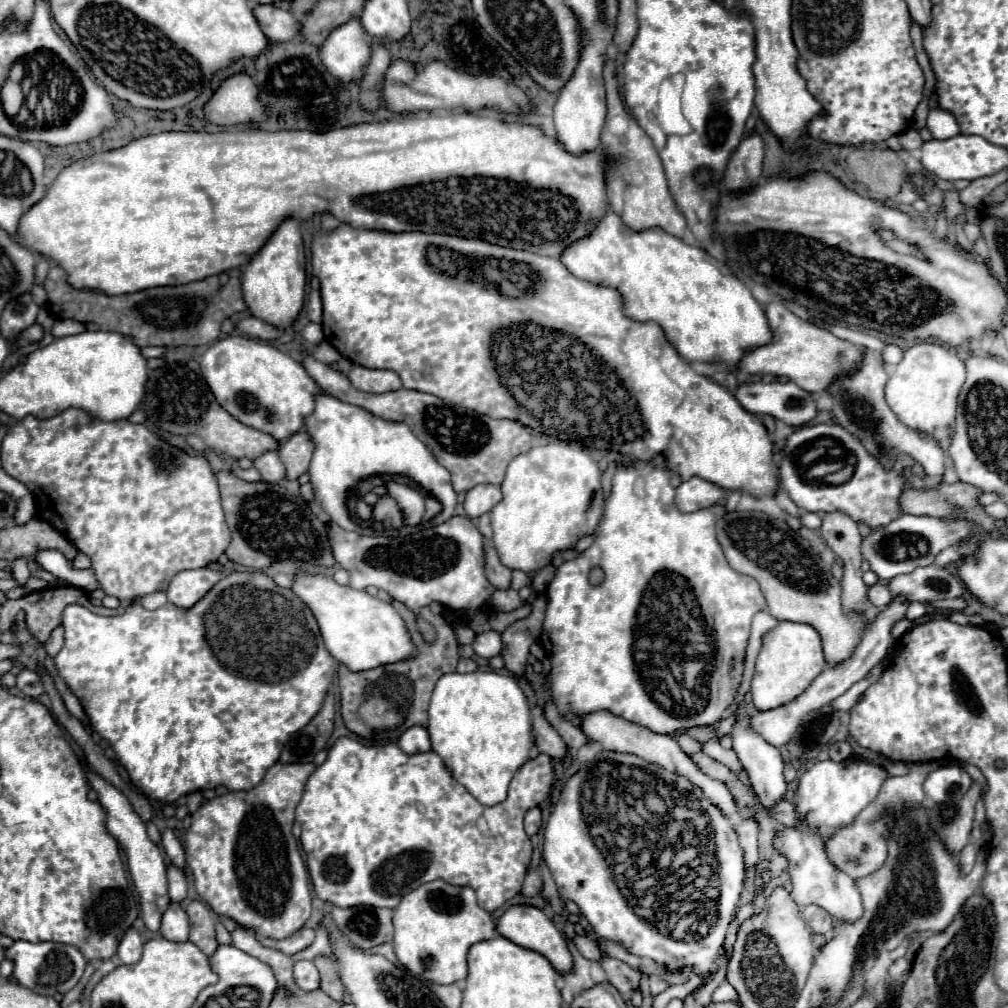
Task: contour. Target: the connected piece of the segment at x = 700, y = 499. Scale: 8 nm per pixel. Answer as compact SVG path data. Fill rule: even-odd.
M691 477L683 481L675 491L675 505L681 513L693 513L715 505L719 499L725 497L725 491L701 477Z

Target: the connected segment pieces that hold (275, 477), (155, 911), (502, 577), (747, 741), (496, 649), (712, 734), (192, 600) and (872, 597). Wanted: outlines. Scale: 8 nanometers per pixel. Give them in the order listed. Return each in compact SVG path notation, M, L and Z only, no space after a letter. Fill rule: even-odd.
M269 451L265 455L261 455L259 459L253 461L253 465L259 469L261 479L267 483L277 483L281 479L285 479L285 465L281 463L279 455L275 451Z
M87 771L89 775L89 783L91 787L99 793L99 803L105 807L107 815L109 815L109 833L119 841L119 845L123 847L123 851L127 853L127 863L129 863L129 873L133 879L133 885L141 897L141 915L143 921L147 925L147 929L151 929L153 933L159 931L161 925L161 917L165 913L165 909L169 907L171 899L167 893L167 865L163 859L161 849L147 837L145 831L145 823L139 819L139 815L133 811L133 807L129 805L129 801L109 783L105 783L105 779L101 779L99 775Z
M491 545L485 547L485 557L487 557L485 571L487 571L491 585L499 591L511 589L511 571L505 565L501 565L501 561L497 559L497 551Z
M743 719L743 721L739 721L739 723L733 727L733 731L731 731L731 735L733 735L733 751L737 753L737 757L739 757L741 765L743 765L743 769L747 771L749 781L751 781L751 787L753 787L757 799L761 801L761 805L765 807L765 811L767 811L769 815L773 815L773 813L775 813L775 807L777 807L781 801L785 801L785 795L787 795L787 783L785 783L785 779L783 779L783 765L785 765L785 763L783 763L781 751L779 751L777 747L765 743L759 735L753 735L753 731L747 729L747 723L749 723L749 721Z
M485 631L485 633L477 633L475 641L473 641L473 649L479 657L483 659L493 659L497 655L501 655L503 651L503 639L501 633L497 631Z
M701 725L701 727L691 727L691 729L687 729L685 731L685 735L689 735L693 741L697 741L697 743L701 743L701 745L705 745L707 741L721 741L721 735L719 735L719 731L715 729L715 727L711 727L711 725Z
M209 567L203 569L189 569L181 571L173 577L173 583L169 585L167 599L179 609L191 609L197 601L209 593L209 589L221 579L221 573Z
M871 585L869 591L867 591L867 599L877 607L885 607L885 605L891 603L893 595L885 585Z

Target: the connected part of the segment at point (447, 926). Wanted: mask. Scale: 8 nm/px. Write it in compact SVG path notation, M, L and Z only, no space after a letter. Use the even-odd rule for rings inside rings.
M441 879L425 883L405 895L395 907L395 955L415 975L427 981L449 985L467 977L467 951L473 943L497 937L491 913L477 905L471 887L455 887Z

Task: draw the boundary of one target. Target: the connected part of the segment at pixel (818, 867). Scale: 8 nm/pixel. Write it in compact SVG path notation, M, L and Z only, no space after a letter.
M845 759L845 761L819 761L807 769L797 783L797 813L803 817L801 827L789 827L775 835L775 849L787 857L789 873L793 883L793 899L797 905L819 905L837 925L851 925L863 917L861 893L853 879L843 871L837 871L825 855L825 839L841 825L853 821L853 817L867 807L879 793L887 771L881 765L865 763L863 759Z

